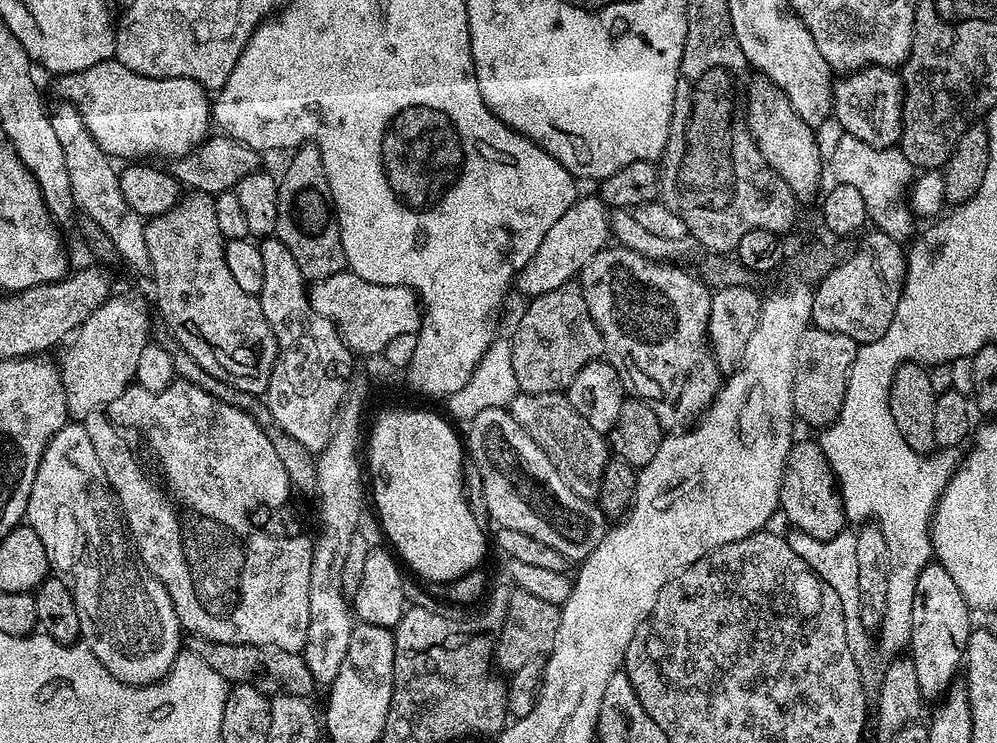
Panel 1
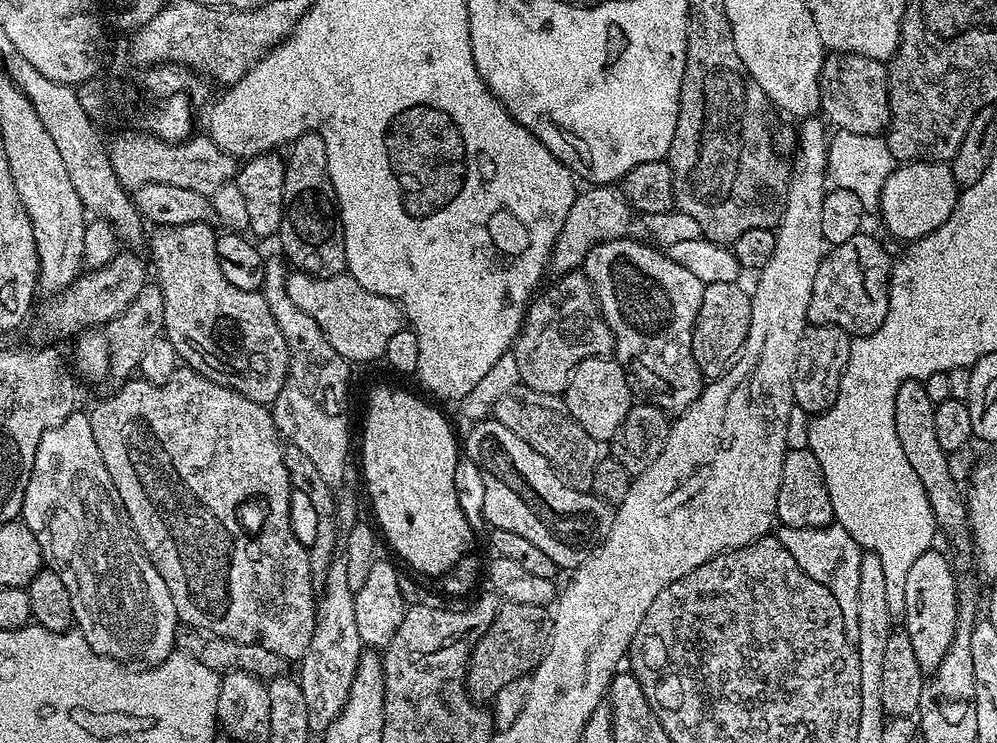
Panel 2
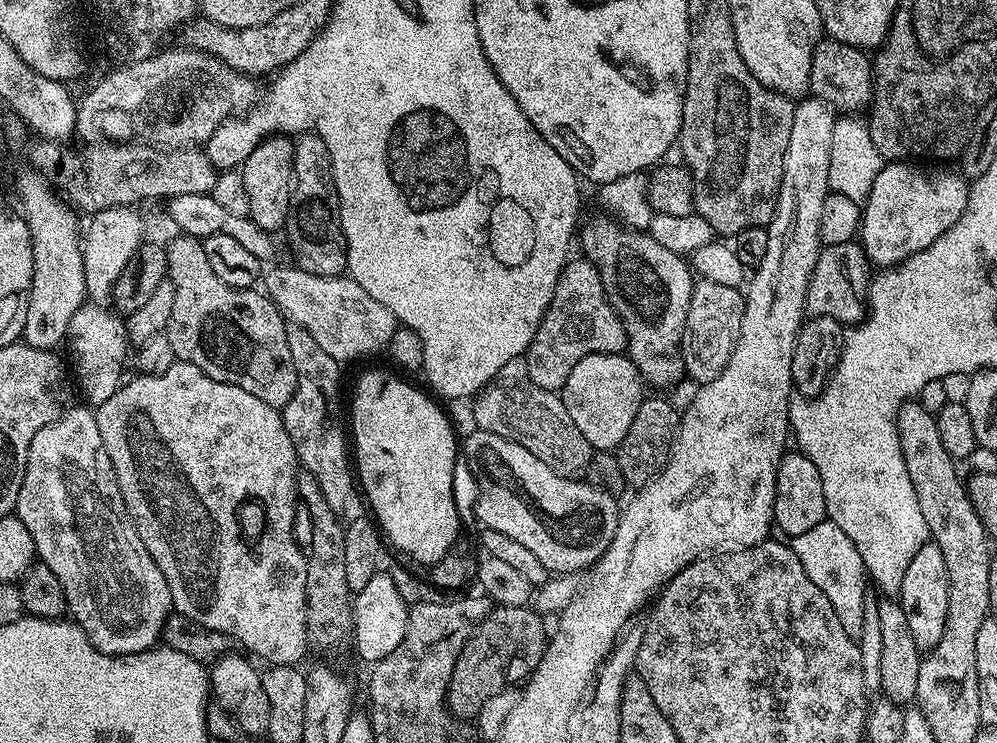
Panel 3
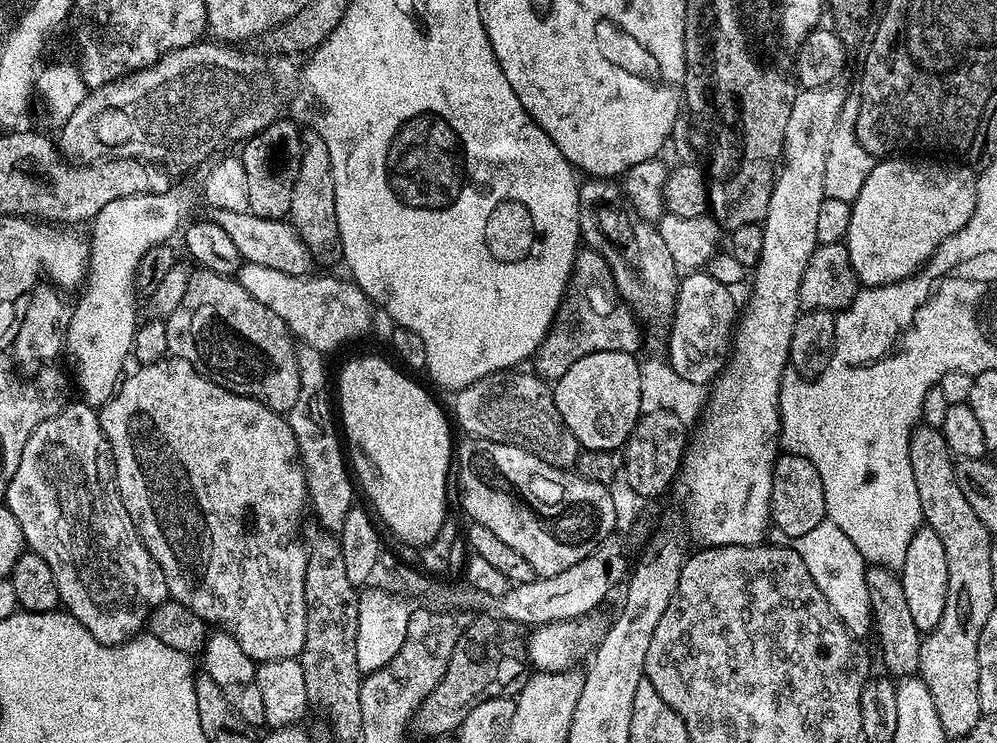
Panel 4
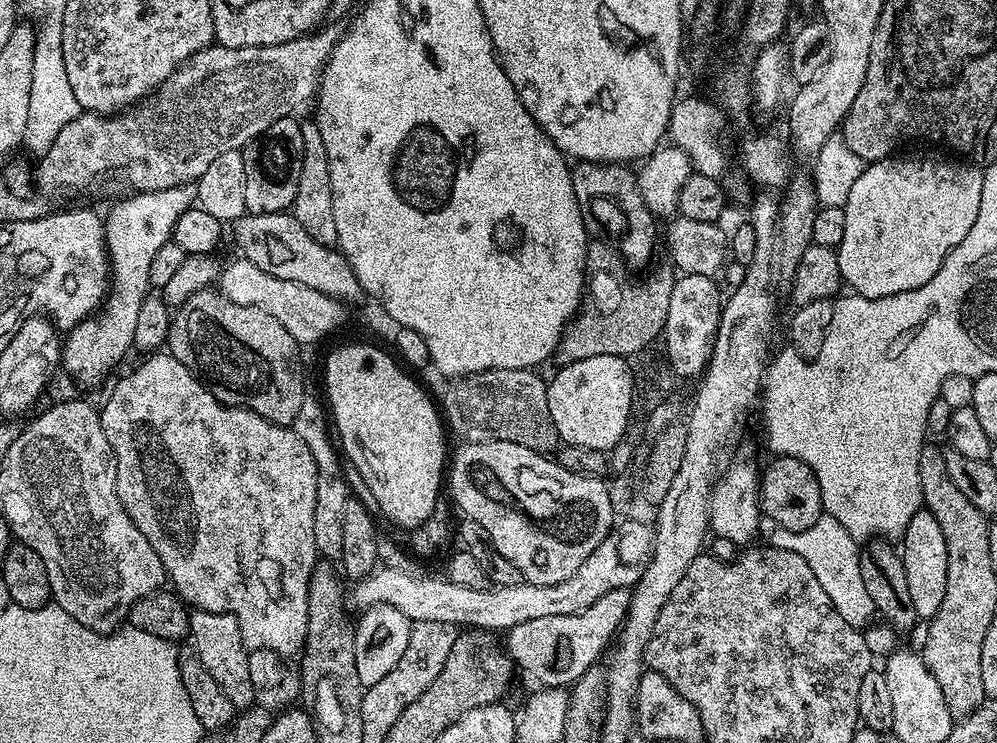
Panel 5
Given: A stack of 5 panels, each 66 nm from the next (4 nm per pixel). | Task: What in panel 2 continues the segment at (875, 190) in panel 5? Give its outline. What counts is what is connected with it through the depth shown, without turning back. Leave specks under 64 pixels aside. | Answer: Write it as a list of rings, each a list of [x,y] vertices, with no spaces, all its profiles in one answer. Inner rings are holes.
[[[904,162],[893,168],[889,176],[883,177],[881,184],[884,185],[880,188],[880,216],[896,240],[923,241],[953,219],[958,185],[947,163]]]

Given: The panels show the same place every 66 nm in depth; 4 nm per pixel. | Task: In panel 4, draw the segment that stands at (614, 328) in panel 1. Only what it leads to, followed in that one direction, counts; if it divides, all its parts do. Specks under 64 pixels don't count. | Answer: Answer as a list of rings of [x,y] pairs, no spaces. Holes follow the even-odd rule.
[[[608,178],[585,181],[580,184],[578,206],[581,241],[606,258],[606,266],[614,274],[614,286],[637,321],[645,329],[667,329],[672,323],[681,277],[674,258],[670,258],[662,242],[659,227],[636,213],[619,183]]]

